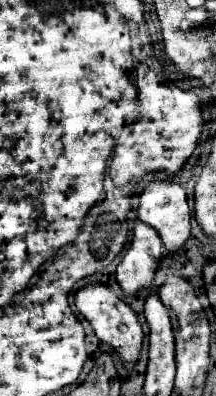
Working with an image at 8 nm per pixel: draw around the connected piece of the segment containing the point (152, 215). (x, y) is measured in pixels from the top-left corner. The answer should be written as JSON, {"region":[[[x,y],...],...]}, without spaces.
{"region":[[[153,182],[145,188],[145,192],[139,196],[139,210],[137,210],[137,218],[151,226],[163,246],[169,250],[169,252],[179,252],[185,242],[189,240],[191,236],[191,210],[189,210],[189,204],[187,204],[187,196],[185,196],[185,188],[181,184],[175,184],[175,182]]]}

